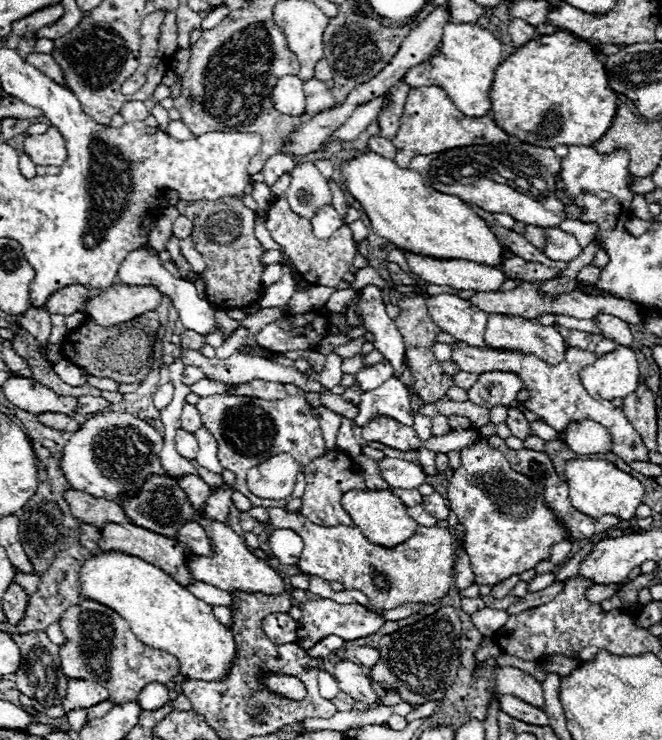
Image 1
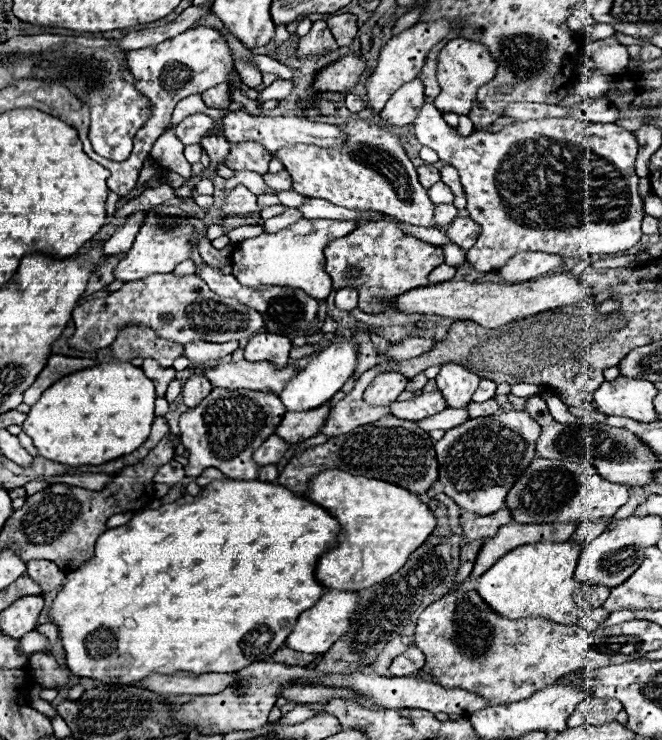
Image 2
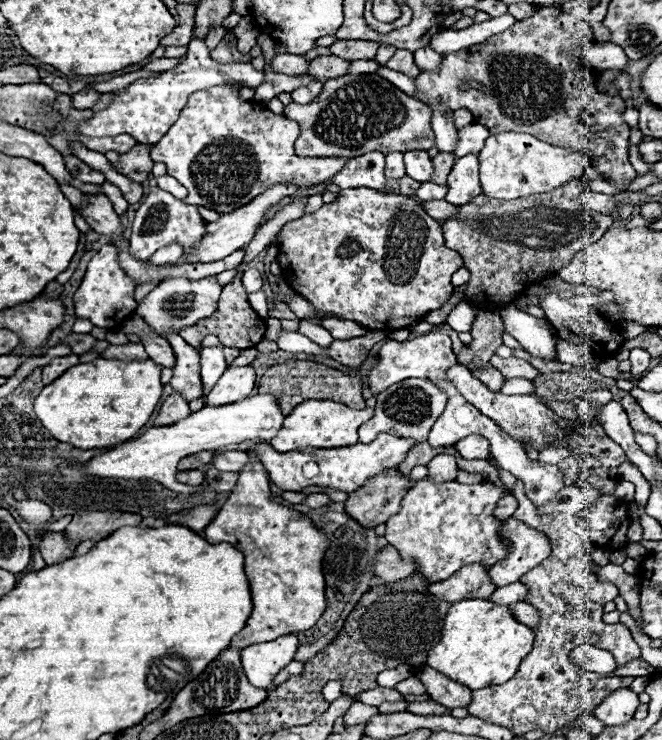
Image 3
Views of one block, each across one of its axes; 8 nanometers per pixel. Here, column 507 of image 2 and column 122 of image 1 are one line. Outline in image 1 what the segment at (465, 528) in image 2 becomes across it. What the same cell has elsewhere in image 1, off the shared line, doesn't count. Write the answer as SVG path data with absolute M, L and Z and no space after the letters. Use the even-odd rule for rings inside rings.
M68 490L64 494L68 506L70 506L70 512L72 516L76 516L78 520L86 522L86 524L92 524L96 528L102 528L102 524L108 524L108 522L114 522L114 524L128 524L132 522L126 512L110 502L110 500L104 500L104 498L94 498L86 492L78 492L78 490Z

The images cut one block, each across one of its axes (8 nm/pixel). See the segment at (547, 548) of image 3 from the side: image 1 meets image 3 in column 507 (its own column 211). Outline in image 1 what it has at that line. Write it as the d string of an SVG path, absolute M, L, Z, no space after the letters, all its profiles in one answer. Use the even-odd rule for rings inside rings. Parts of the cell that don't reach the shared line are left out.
M200 516L198 520L206 528L206 534L212 540L214 554L212 556L196 556L192 552L188 554L188 558L190 558L188 566L190 566L190 572L194 574L196 580L212 584L212 586L216 586L220 590L226 590L226 592L262 592L262 594L274 594L274 596L286 592L284 578L274 568L270 568L264 560L256 558L248 550L244 538L240 538L236 532L232 532L222 522L210 520L206 516Z

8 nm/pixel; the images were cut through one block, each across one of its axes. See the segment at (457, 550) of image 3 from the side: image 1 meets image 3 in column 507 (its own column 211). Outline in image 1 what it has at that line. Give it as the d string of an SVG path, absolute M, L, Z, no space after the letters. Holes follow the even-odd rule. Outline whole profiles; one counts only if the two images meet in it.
M190 474L190 476L180 476L176 478L178 480L178 486L186 492L186 498L190 500L190 506L198 512L198 514L204 514L204 506L206 506L206 500L210 498L212 494L212 488L196 474ZM188 520L176 536L192 554L196 556L210 556L212 554L212 544L210 538L206 536L206 530L196 522L196 520Z

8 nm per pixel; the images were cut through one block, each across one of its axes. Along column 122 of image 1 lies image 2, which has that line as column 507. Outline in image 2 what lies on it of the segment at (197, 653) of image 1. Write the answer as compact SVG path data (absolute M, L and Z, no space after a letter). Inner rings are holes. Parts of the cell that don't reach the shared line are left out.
M538 542L520 546L502 556L478 578L476 592L496 614L510 620L542 616L556 624L578 624L582 616L600 608L610 592L604 586L578 584L572 580L580 550L580 544L570 542Z

